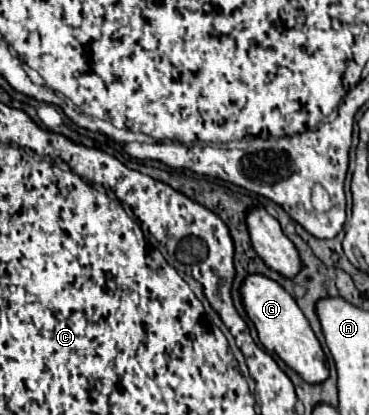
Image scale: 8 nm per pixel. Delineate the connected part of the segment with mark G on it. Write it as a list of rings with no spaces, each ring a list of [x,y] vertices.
[[[249,275],[243,285],[241,285],[241,297],[245,311],[249,319],[255,323],[259,341],[263,347],[271,353],[275,353],[281,361],[285,361],[287,367],[291,367],[299,377],[303,377],[307,383],[317,385],[329,379],[329,369],[327,369],[327,357],[321,349],[319,339],[315,337],[307,317],[295,305],[295,299],[273,279],[265,275]]]

